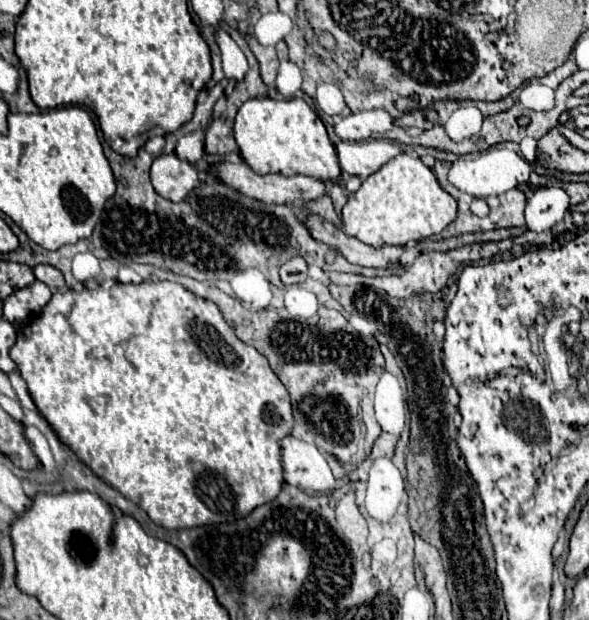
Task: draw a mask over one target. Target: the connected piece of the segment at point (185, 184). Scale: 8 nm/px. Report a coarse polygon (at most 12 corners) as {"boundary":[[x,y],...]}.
{"boundary":[[175,153],[151,165],[161,197],[183,201],[201,181],[197,169]]}

